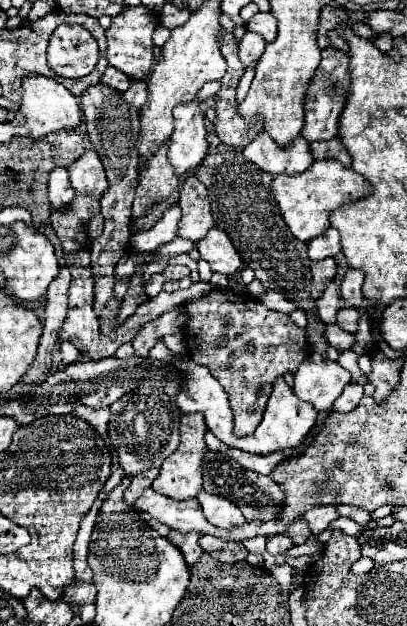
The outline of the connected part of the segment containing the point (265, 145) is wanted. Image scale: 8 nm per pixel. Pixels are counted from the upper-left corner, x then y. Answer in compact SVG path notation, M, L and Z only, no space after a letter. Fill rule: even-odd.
M258 134L258 138L248 144L242 154L248 162L268 174L300 174L314 162L310 156L310 144L304 142L304 138L298 138L292 144L294 146L288 146L288 150L280 150L272 138Z

